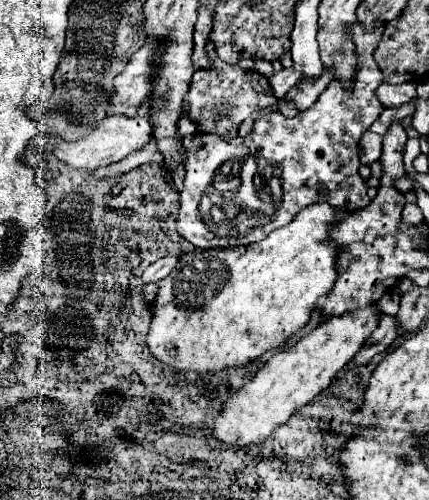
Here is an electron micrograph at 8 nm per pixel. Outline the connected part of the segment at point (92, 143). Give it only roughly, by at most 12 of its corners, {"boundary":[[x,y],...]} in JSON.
{"boundary":[[146,99],[134,117],[106,117],[54,155],[94,171],[142,149],[152,137]]}

